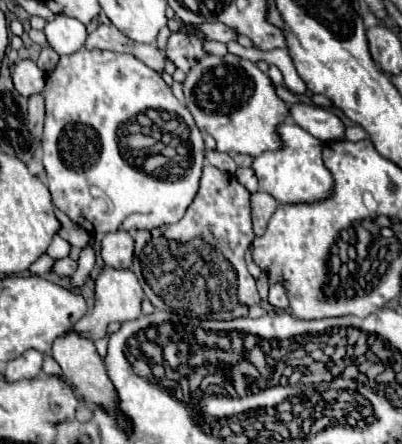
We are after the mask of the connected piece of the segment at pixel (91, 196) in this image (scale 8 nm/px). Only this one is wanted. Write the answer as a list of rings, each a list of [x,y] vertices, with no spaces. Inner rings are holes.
[[[80,49],[72,55],[60,57],[56,69],[46,77],[44,97],[46,123],[42,149],[48,189],[52,193],[52,203],[60,211],[64,211],[76,225],[84,227],[88,233],[100,235],[126,229],[124,221],[130,221],[130,215],[134,219],[140,219],[140,229],[154,229],[164,223],[176,223],[184,217],[188,205],[194,201],[194,195],[198,191],[198,181],[204,165],[204,139],[186,105],[182,105],[172,95],[170,87],[154,69],[150,69],[132,55],[100,49]],[[138,113],[148,113],[152,121],[152,137],[158,137],[158,141],[176,151],[172,157],[156,157],[156,169],[150,173],[144,169],[144,165],[138,165],[130,153],[122,153],[118,145],[118,127]]]

